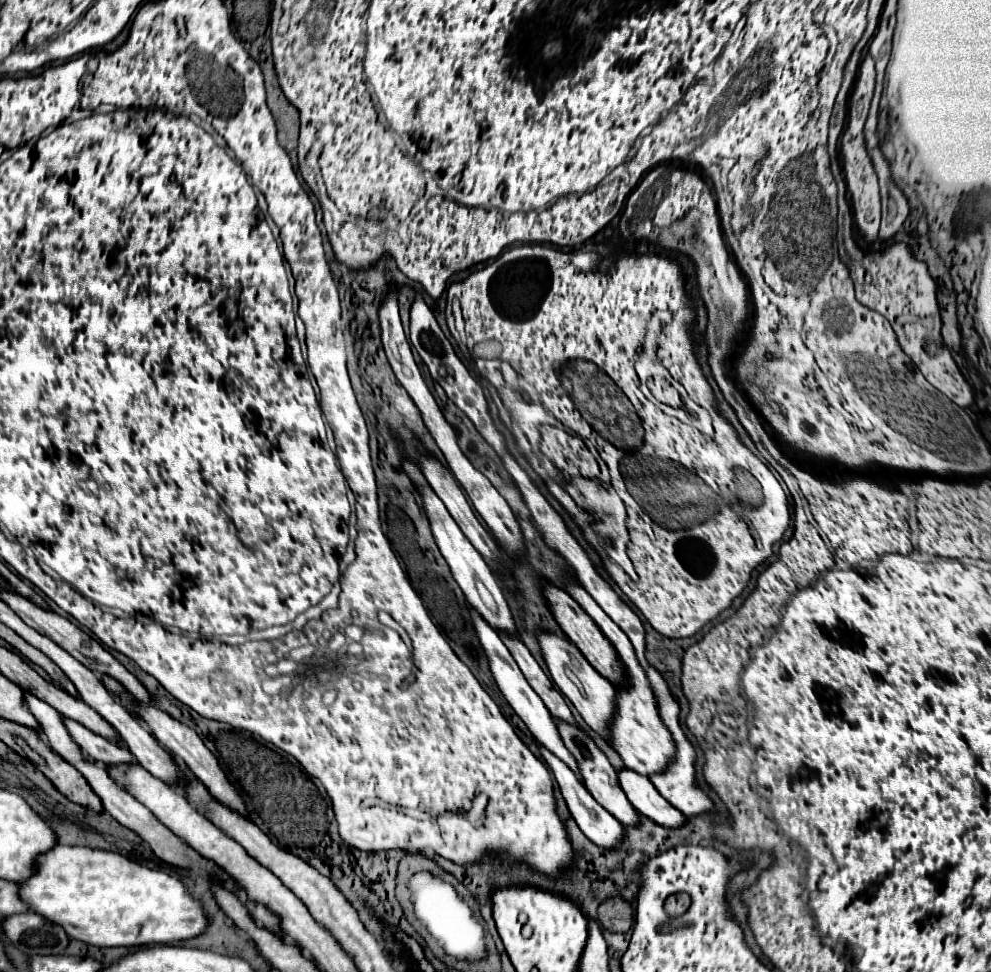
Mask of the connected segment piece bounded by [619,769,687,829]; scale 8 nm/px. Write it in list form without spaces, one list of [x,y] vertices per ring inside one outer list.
[[[623,769],[619,771],[619,783],[627,793],[627,799],[631,801],[631,805],[643,817],[669,829],[677,829],[687,823],[687,817],[675,807],[671,807],[671,803],[667,803],[667,799],[659,795],[655,785],[647,777],[637,775],[631,769]]]

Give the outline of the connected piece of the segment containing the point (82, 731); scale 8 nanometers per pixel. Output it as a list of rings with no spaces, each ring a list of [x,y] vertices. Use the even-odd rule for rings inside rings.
[[[65,719],[65,725],[71,733],[71,737],[81,745],[83,751],[97,763],[103,763],[105,767],[117,767],[117,765],[131,765],[137,763],[135,755],[127,747],[119,747],[111,743],[109,739],[103,739],[101,735],[95,735],[91,729],[83,727],[81,723],[75,723],[73,719]]]

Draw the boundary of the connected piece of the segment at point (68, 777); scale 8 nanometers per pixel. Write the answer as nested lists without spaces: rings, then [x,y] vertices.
[[[23,727],[23,731],[19,731],[19,735],[23,735],[29,745],[45,757],[47,765],[39,767],[41,773],[63,793],[67,795],[71,801],[83,805],[85,809],[95,809],[95,811],[103,811],[101,799],[93,793],[91,785],[87,783],[87,779],[73,767],[69,765],[59,753],[55,753],[47,741],[43,741],[39,731],[31,731],[31,727]]]

